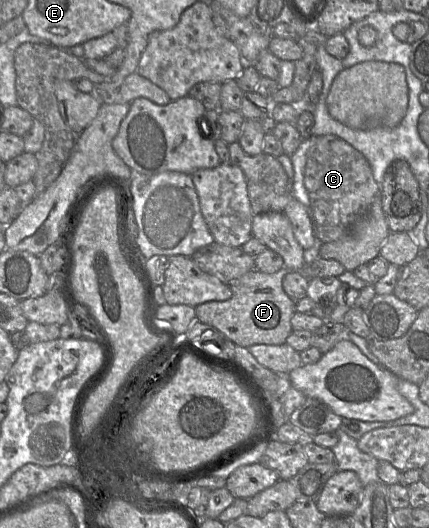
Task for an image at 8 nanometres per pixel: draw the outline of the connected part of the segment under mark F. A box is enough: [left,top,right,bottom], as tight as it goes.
[196,267,294,345]

